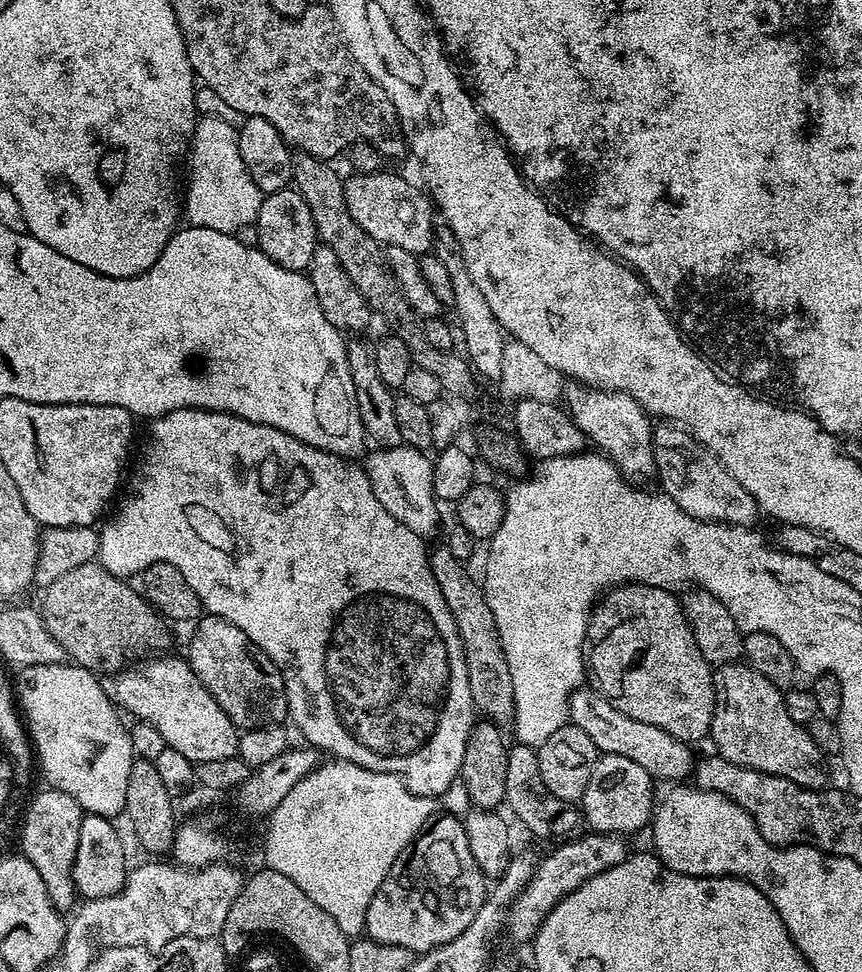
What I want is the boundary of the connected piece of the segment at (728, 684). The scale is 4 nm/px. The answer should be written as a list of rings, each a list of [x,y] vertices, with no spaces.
[[[744,662],[719,665],[713,671],[712,681],[716,687],[716,709],[712,719],[710,740],[716,743],[715,751],[718,755],[738,766],[786,778],[803,788],[823,789],[829,783],[830,776],[826,770],[824,773],[822,762],[824,760],[818,746],[814,744],[807,727],[790,718],[790,713],[784,705],[784,692],[781,689],[776,688],[771,681]]]

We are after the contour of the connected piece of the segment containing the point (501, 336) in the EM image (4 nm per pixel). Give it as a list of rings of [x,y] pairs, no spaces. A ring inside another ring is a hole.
[[[440,222],[434,228],[434,255],[440,262],[445,263],[446,270],[450,273],[450,282],[454,286],[454,302],[451,307],[456,311],[456,316],[460,319],[458,332],[462,337],[462,348],[466,353],[466,359],[472,365],[472,371],[477,377],[493,382],[499,381],[502,374],[502,354],[506,333],[504,327],[494,318],[494,310],[490,310],[490,302],[486,302],[482,290],[478,290],[478,282],[468,269],[466,258],[462,254],[462,246],[456,240],[456,235],[452,233],[452,227],[446,222]]]

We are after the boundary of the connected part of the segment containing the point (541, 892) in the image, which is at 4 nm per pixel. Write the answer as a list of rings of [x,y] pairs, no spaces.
[[[591,830],[573,840],[557,843],[553,848],[556,849],[545,860],[543,857],[539,861],[535,875],[513,900],[512,907],[506,913],[506,932],[508,928],[508,936],[516,944],[527,945],[535,940],[546,914],[550,914],[550,910],[554,910],[554,906],[562,902],[562,898],[578,890],[578,886],[590,882],[590,878],[626,862],[630,855],[629,841],[623,835]]]

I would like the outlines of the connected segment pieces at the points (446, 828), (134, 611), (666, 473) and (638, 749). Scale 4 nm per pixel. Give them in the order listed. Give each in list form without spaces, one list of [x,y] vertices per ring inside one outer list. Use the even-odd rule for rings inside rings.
[[[437,815],[394,862],[394,876],[384,879],[386,886],[378,886],[370,910],[366,910],[366,936],[380,944],[405,947],[415,954],[442,946],[444,928],[428,928],[424,920],[416,924],[416,916],[444,916],[444,888],[436,888],[436,884],[444,884],[444,860],[464,860],[465,843],[463,823],[455,816]],[[396,872],[404,872],[404,880],[396,880]],[[416,908],[420,908],[420,912],[416,912]],[[424,908],[432,908],[432,912],[424,912]]]
[[[91,562],[67,571],[46,588],[38,611],[46,630],[71,663],[88,672],[115,674],[124,671],[129,662],[148,658],[144,656],[151,652],[164,654],[171,649],[172,636],[164,617],[128,584],[127,579],[110,574],[99,562]]]
[[[660,422],[652,429],[655,475],[660,476],[659,487],[686,514],[695,520],[706,520],[737,526],[752,526],[758,513],[756,499],[749,494],[710,449],[705,448],[691,432],[672,422]]]
[[[581,686],[572,693],[568,700],[568,718],[570,724],[578,727],[594,742],[597,753],[618,754],[638,762],[649,775],[660,780],[676,780],[672,782],[684,782],[693,775],[694,755],[685,741],[666,734],[664,730],[658,730],[656,726],[650,726],[646,722],[638,722],[622,710],[610,706],[606,697],[588,686]]]

